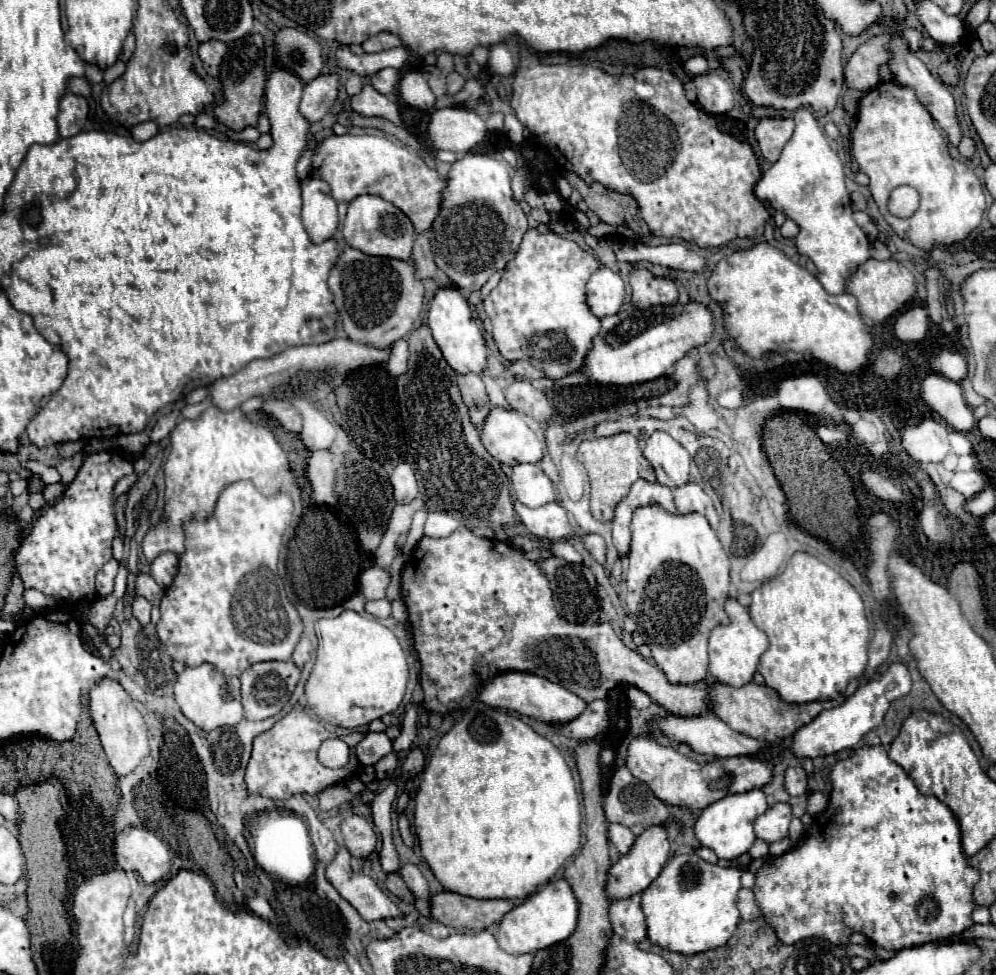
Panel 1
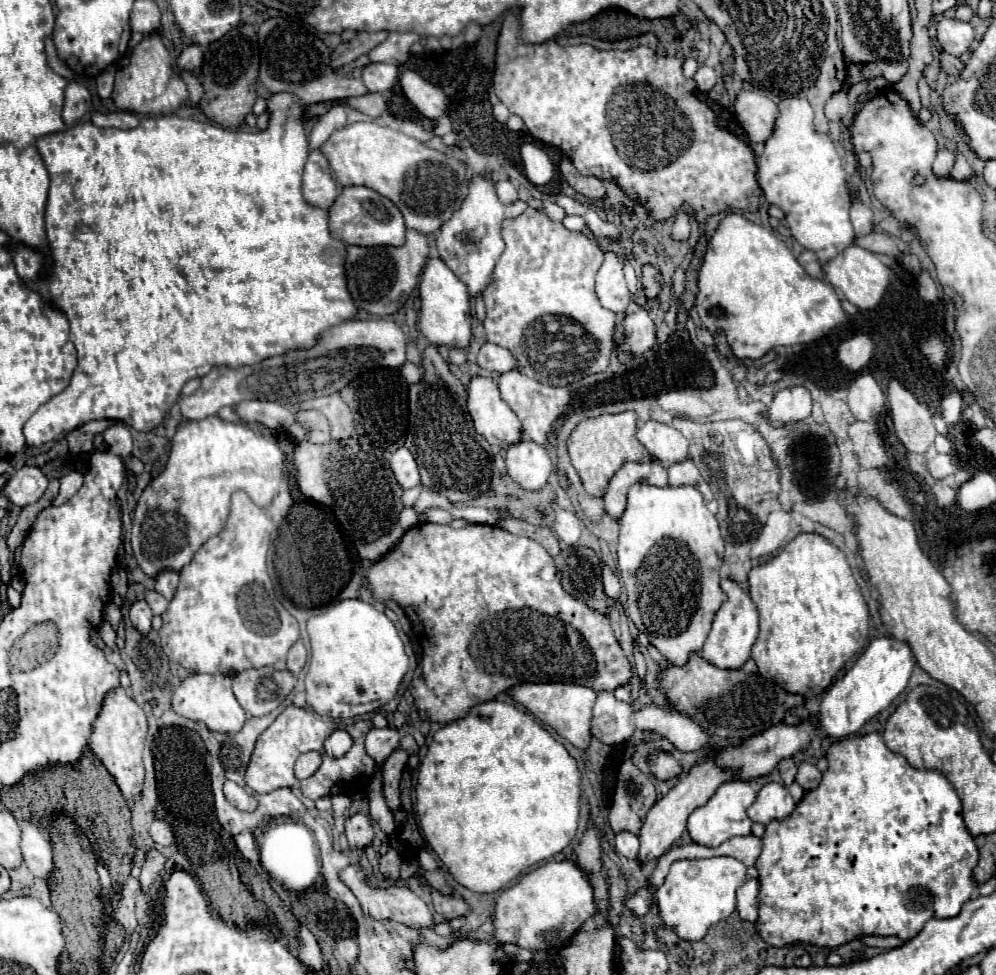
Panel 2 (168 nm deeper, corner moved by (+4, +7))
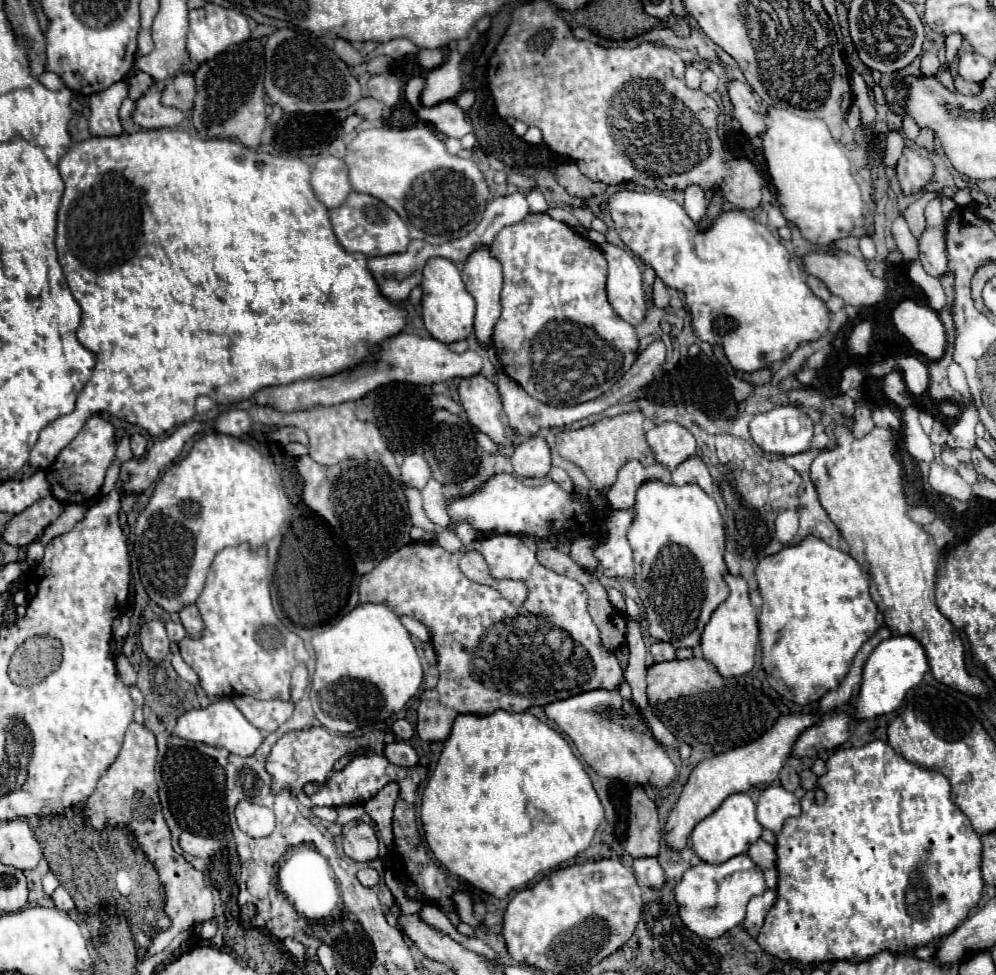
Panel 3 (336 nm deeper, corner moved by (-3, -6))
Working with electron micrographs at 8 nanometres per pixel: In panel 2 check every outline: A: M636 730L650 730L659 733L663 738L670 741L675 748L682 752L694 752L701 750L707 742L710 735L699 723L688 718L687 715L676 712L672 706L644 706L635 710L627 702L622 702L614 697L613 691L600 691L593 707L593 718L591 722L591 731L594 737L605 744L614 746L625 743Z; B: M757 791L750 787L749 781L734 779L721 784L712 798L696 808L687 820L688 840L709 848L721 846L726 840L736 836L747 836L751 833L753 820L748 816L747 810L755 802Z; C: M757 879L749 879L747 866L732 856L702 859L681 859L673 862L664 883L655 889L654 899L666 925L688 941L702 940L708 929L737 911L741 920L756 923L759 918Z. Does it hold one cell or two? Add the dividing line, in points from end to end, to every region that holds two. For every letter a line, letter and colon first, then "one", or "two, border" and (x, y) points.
A: one
B: one
C: two, border (748, 878), (735, 892), (736, 910)

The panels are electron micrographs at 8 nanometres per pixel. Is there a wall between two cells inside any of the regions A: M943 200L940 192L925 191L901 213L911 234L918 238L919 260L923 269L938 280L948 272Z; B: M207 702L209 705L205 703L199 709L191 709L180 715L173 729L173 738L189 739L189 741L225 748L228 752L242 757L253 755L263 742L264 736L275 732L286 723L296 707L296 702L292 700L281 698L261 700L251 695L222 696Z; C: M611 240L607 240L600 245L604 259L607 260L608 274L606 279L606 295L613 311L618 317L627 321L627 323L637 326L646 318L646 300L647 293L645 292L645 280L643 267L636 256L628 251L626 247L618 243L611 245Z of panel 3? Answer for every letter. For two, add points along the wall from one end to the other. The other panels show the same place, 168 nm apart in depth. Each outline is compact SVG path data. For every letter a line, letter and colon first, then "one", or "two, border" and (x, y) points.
A: two, border (940, 195), (933, 198), (924, 207), (925, 228), (918, 238)
B: two, border (232, 697), (234, 705), (238, 710), (264, 735)
C: one

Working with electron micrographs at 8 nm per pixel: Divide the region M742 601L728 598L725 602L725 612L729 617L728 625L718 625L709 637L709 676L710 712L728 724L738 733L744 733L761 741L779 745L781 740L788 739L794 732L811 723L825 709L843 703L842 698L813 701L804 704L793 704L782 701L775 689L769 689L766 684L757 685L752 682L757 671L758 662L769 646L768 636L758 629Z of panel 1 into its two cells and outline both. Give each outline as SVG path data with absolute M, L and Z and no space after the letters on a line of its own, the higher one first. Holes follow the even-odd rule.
M728 598L725 602L725 612L729 617L728 625L718 625L709 637L709 676L710 683L729 685L737 687L752 682L754 673L757 671L758 662L769 646L768 636L764 631L758 629L747 609L746 604L740 605L742 601Z
M748 682L747 685L739 688L712 683L709 694L710 712L724 721L724 724L728 724L738 733L744 733L744 735L755 737L761 741L768 741L773 745L779 745L781 740L788 739L798 729L811 723L825 709L833 709L843 703L842 698L804 704L788 703L780 699L779 693L776 693L775 689L769 689L766 684L757 685L754 682Z

